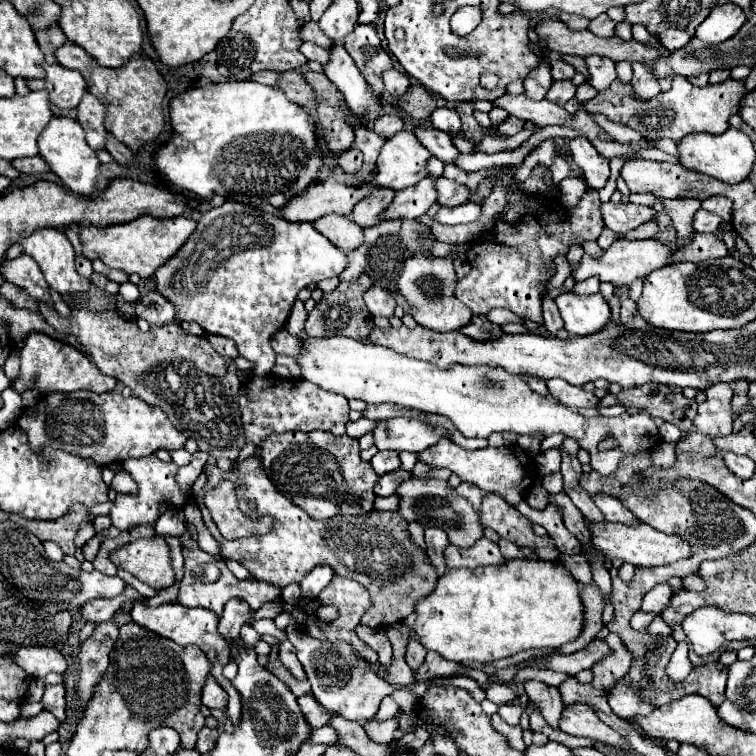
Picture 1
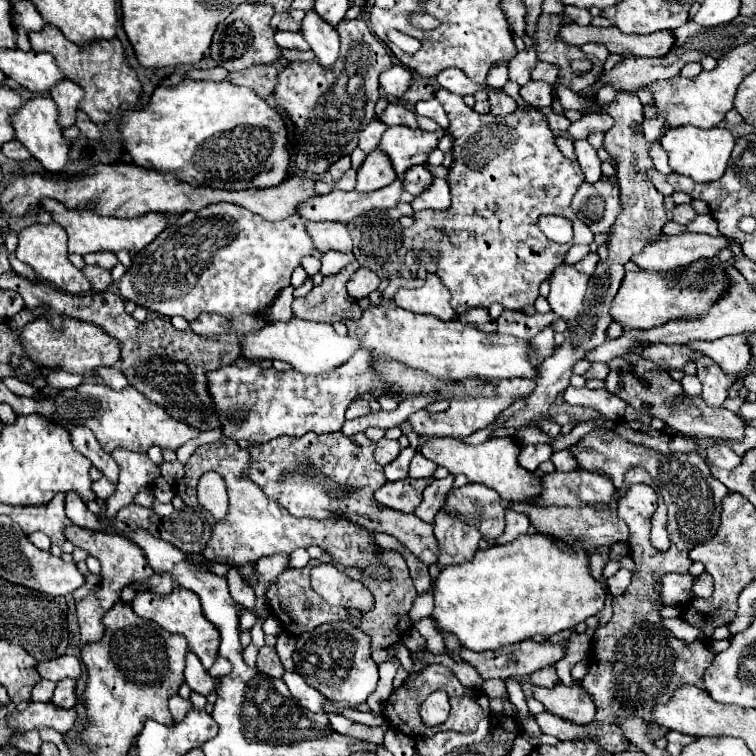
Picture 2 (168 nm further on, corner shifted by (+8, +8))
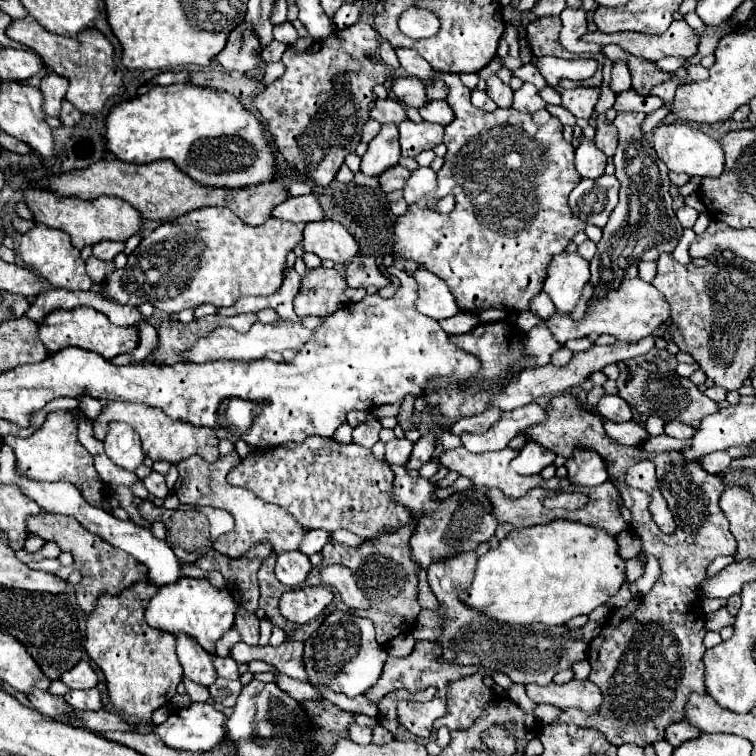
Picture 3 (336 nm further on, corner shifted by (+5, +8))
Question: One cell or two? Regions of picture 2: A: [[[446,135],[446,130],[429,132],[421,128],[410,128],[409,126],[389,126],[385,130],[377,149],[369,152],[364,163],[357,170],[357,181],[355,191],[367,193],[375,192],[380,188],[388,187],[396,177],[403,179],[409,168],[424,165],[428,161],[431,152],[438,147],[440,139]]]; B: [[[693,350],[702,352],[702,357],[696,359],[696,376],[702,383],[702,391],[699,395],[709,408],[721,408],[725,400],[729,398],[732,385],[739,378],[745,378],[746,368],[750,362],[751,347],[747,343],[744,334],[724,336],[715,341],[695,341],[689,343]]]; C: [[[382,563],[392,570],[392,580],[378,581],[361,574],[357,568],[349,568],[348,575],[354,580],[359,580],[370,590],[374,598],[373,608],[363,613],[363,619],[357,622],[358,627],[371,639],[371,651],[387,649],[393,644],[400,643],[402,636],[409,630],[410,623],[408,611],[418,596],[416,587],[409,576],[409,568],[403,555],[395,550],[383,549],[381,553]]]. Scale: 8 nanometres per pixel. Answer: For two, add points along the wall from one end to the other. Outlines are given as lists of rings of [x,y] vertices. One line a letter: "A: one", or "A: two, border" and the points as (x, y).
A: two, border (377, 149), (388, 158), (392, 171), (397, 176)
B: two, border (702, 355), (707, 355), (725, 373), (736, 379)
C: one

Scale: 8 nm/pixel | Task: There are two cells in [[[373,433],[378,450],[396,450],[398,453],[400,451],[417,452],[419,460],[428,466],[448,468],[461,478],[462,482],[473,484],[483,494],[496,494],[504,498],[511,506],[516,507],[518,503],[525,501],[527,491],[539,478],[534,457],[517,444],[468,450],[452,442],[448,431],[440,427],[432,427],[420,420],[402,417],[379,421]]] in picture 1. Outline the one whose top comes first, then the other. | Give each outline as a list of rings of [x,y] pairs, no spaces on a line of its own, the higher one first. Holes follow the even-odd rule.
[[[390,418],[379,421],[373,430],[374,442],[378,450],[396,450],[396,452],[422,452],[441,439],[451,438],[448,431],[432,427],[420,420],[408,418]]]
[[[444,438],[419,452],[418,458],[430,467],[448,468],[461,478],[462,482],[473,484],[483,494],[496,494],[515,507],[521,501],[525,501],[527,491],[539,478],[534,457],[517,444],[468,450],[452,442],[451,438]]]

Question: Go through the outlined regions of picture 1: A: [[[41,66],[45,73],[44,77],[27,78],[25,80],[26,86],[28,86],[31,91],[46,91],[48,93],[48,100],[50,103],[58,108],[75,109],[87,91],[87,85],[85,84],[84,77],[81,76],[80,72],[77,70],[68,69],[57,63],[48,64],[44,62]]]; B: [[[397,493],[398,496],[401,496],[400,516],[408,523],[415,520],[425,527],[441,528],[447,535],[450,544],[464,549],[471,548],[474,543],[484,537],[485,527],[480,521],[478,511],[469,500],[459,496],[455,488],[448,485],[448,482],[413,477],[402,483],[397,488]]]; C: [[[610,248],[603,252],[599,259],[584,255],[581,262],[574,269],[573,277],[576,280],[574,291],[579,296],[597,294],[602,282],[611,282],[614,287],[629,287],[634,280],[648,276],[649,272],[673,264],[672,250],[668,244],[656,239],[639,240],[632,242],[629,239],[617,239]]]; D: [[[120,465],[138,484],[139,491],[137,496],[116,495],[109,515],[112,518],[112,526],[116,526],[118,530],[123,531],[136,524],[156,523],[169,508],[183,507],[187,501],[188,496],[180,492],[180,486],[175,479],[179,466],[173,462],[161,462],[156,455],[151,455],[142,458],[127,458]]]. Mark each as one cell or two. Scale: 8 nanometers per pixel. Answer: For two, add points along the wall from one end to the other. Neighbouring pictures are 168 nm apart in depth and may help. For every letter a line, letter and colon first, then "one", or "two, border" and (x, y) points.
A: one
B: one
C: two, border (576, 281), (594, 275), (600, 283)
D: one

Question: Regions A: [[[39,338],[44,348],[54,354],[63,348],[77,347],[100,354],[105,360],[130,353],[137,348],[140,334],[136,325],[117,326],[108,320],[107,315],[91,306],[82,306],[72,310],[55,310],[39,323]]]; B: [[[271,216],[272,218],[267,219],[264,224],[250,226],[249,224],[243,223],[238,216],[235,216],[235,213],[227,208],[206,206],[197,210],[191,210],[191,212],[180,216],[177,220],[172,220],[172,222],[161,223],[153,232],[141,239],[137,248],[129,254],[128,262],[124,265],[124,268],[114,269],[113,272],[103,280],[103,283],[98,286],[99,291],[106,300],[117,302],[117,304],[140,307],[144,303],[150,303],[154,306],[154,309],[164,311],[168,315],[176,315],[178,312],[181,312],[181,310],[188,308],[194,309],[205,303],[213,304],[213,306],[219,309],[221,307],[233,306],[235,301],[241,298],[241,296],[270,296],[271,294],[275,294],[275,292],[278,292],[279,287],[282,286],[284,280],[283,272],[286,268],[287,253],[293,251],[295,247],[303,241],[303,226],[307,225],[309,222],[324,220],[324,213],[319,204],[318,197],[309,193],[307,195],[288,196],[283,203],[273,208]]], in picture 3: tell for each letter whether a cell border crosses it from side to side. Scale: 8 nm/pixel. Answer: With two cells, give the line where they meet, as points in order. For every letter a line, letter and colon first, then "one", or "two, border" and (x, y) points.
A: one
B: two, border (272, 218), (277, 217), (286, 221), (297, 222), (302, 226)

